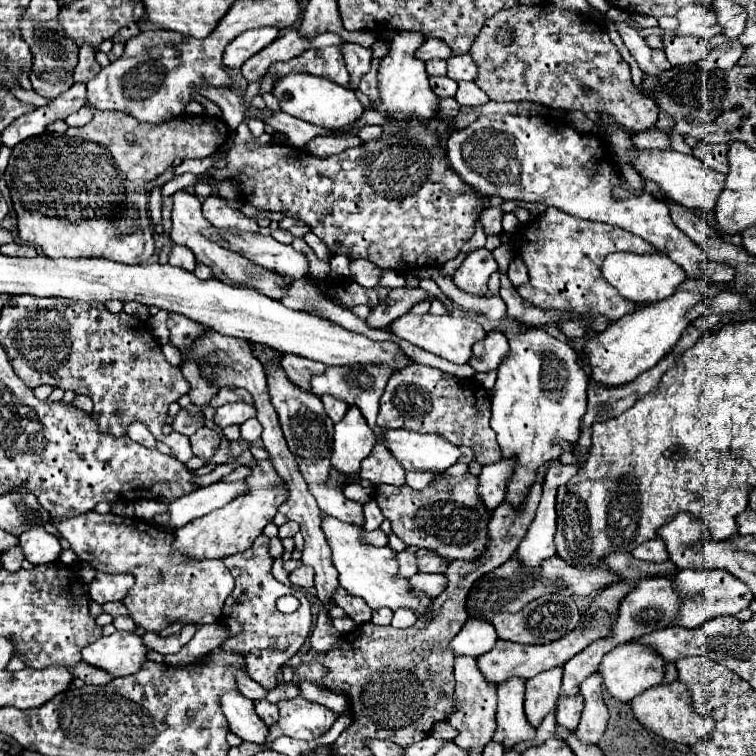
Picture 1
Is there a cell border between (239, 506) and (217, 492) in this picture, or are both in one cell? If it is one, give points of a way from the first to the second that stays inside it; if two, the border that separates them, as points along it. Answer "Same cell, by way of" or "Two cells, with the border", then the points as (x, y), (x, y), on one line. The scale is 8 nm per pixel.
Two cells, with the border (175, 530), (190, 524), (190, 521), (198, 517), (203, 517), (223, 507), (234, 497), (241, 495), (247, 490), (247, 485), (244, 485), (241, 481)

